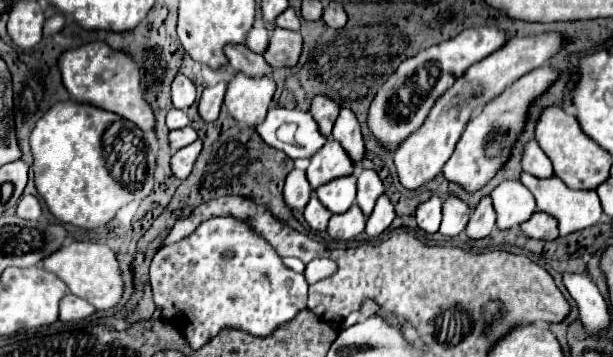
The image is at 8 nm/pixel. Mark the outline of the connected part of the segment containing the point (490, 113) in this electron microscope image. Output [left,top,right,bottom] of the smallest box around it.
[442,67,558,191]

